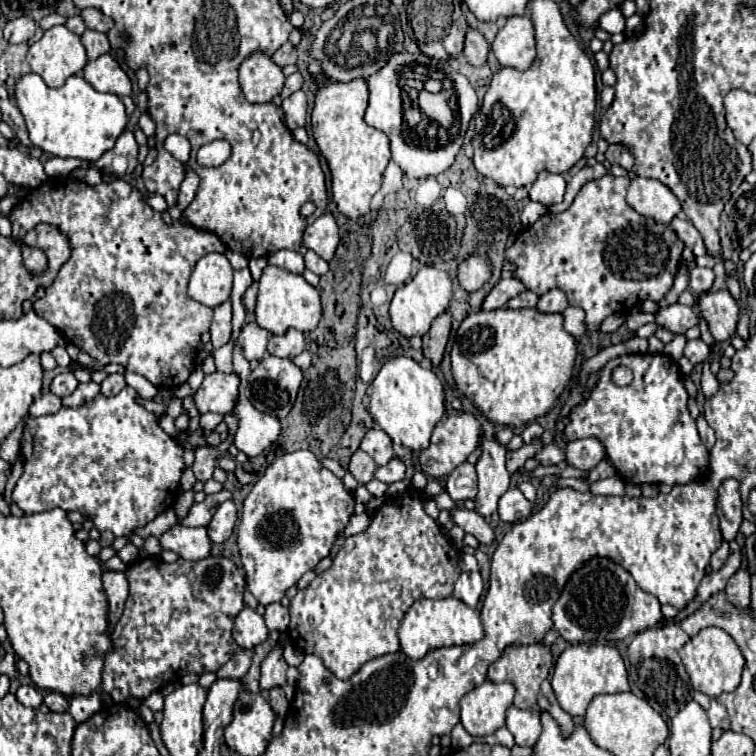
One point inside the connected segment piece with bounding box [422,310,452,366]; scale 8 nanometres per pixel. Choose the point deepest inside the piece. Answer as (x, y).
(435, 343)

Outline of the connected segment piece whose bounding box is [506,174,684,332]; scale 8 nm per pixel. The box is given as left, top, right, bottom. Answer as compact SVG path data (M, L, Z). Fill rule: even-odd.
M612 174L584 184L566 212L546 212L506 250L506 258L516 264L516 276L524 282L524 286L538 296L546 294L552 288L566 292L570 306L578 306L586 312L588 332L596 332L602 320L610 314L628 314L638 302L660 302L672 288L680 266L684 242L670 230L670 226L658 224L656 220L646 218L628 206L624 200L628 184L628 176L616 178Z

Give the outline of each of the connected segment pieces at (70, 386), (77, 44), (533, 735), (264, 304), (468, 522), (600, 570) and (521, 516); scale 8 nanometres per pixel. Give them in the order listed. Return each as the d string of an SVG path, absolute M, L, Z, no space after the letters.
M64 372L64 374L58 374L52 380L50 392L56 394L56 396L60 396L60 398L64 398L64 396L70 396L76 390L76 386L78 386L78 382L76 382L74 374L72 372Z
M54 26L30 46L26 60L50 88L64 86L66 78L80 74L86 66L86 50L80 38L64 26Z
M510 706L506 712L506 728L512 732L518 746L534 746L542 732L540 710L536 708L522 710L522 708Z
M268 264L268 268L264 268L258 284L260 284L260 290L258 290L258 300L256 300L256 308L254 308L254 318L260 328L268 330L274 336L282 336L290 328L296 328L300 332L310 332L318 326L318 322L322 318L320 294L302 276L284 272L282 268Z
M454 508L452 520L454 520L454 524L458 524L466 534L472 534L472 536L474 536L480 544L484 544L484 546L490 546L490 544L496 540L494 530L488 526L488 522L486 522L478 512Z
M596 558L584 564L584 568L580 568L580 572L576 572L576 576L572 576L572 580L564 586L560 600L554 604L552 620L558 634L568 642L614 642L632 638L642 630L654 628L662 620L662 612L656 596L642 592L638 584L632 580L632 576L624 572L624 568L620 568L616 562L608 558Z
M510 488L498 502L498 514L502 522L520 522L530 516L532 504L518 488Z

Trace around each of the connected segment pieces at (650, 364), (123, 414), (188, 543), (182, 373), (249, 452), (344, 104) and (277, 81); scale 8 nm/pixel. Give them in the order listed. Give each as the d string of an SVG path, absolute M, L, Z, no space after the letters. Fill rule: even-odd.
M628 354L610 360L600 370L600 380L592 390L590 398L570 412L570 424L566 426L564 434L568 440L578 440L586 436L596 436L606 446L606 458L612 462L616 472L622 476L624 482L630 484L690 484L708 472L710 466L710 452L704 446L702 438L698 436L696 424L686 408L688 394L682 384L682 374L676 362L666 354ZM618 366L626 366L632 370L634 380L628 386L616 386L612 382L612 370Z
M126 386L124 392L112 398L98 394L78 408L62 408L60 412L42 418L24 418L24 432L20 438L24 470L12 492L12 500L24 514L48 512L54 508L66 512L76 510L94 520L100 532L100 544L112 546L116 538L128 538L136 528L146 526L168 506L174 506L180 476L184 472L182 446L160 428L158 416L148 412L136 400L138 392L132 386Z
M174 524L160 536L160 546L164 550L176 552L184 560L202 560L210 556L212 540L206 528L188 528L182 524Z
M76 178L48 180L48 182L40 184L38 188L30 190L30 192L12 208L12 212L10 212L8 218L10 218L10 222L12 222L13 238L22 238L22 236L24 236L30 228L34 228L36 224L48 222L48 224L56 224L60 230L64 230L64 232L68 234L68 238L70 238L70 244L72 244L72 256L70 256L68 264L64 264L64 268L60 268L60 272L58 272L54 284L46 290L44 298L40 298L40 300L34 302L34 312L36 312L40 318L48 320L54 328L58 328L58 330L64 334L64 338L66 338L68 342L72 342L74 346L78 346L82 352L90 354L90 356L92 356L94 360L98 360L102 366L108 366L110 362L112 362L112 364L120 364L120 366L124 366L128 372L136 372L136 374L144 376L146 380L150 380L154 386L160 386L160 388L162 388L162 386L168 386L168 384L170 384L170 388L174 388L174 386L180 386L180 384L184 384L184 382L188 380L188 376L190 376L190 372L192 372L192 368L194 368L198 340L200 340L200 336L210 328L210 322L212 322L212 308L202 306L202 304L194 302L192 298L188 298L188 296L186 296L186 286L188 286L188 278L190 278L190 274L192 274L196 262L198 262L202 256L206 256L206 254L210 254L210 252L224 252L224 250L226 250L226 248L224 248L224 242L222 242L216 234L200 232L200 230L196 230L196 228L192 228L192 226L186 226L186 224L182 224L182 222L166 224L166 222L162 220L160 212L152 210L152 208L142 200L142 194L140 194L134 186L130 186L128 182L124 182L124 180L120 180L120 178L116 178L116 180L108 182L108 184L102 182L102 184L98 184L98 186L88 186L86 182L76 180Z
M240 398L234 408L234 416L238 420L238 428L234 432L234 446L248 458L260 456L280 436L280 420L270 414L258 412L248 402L248 398Z
M364 78L350 82L330 82L316 92L312 110L312 134L328 160L332 174L332 198L338 210L348 218L360 218L370 212L370 200L382 186L382 172L390 160L390 140L384 132L364 122L368 104L368 86Z
M262 50L240 64L240 86L248 102L270 102L284 86L282 68Z

